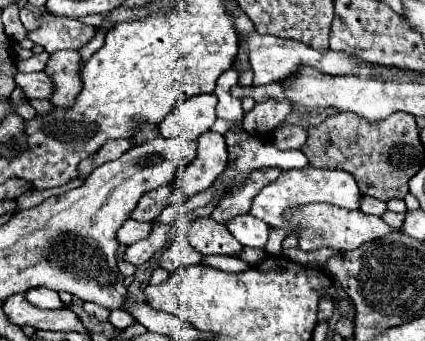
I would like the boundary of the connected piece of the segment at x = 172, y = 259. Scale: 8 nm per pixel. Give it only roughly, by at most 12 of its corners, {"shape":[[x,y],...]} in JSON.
{"shape":[[184,234],[164,250],[160,266],[168,272],[196,264],[200,256]]}

